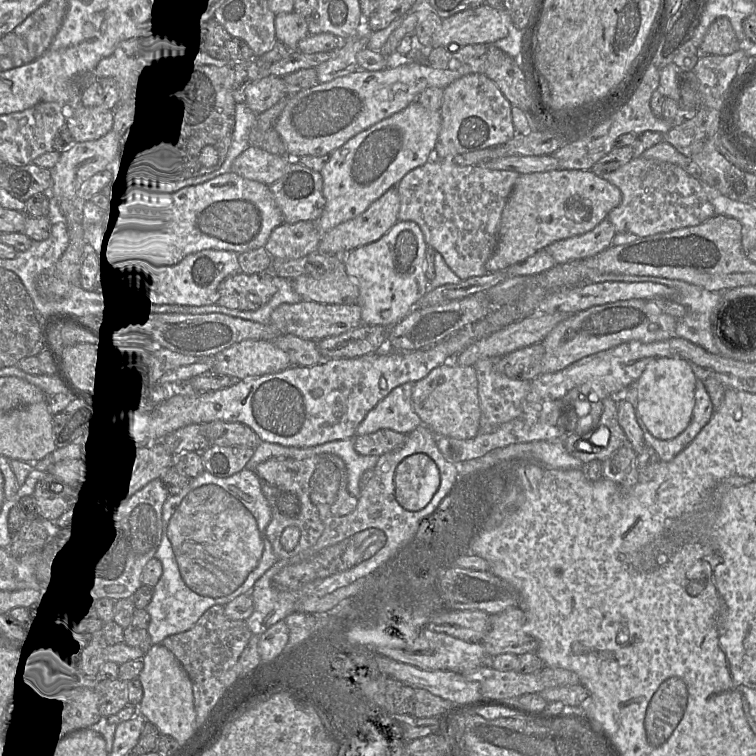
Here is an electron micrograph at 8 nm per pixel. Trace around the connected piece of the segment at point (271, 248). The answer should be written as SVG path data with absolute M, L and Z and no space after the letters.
M283 222L272 231L264 248L273 259L298 259L318 251L321 235L316 222Z

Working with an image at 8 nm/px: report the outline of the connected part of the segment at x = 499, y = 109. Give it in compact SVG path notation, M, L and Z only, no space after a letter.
M472 73L455 80L443 89L442 126L433 158L456 155L502 145L516 134L512 121L512 105L494 81L485 74Z

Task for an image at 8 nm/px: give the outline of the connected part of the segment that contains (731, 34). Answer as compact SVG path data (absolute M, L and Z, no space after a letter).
M718 17L709 26L699 46L699 58L703 55L729 55L739 50L739 42L730 20Z

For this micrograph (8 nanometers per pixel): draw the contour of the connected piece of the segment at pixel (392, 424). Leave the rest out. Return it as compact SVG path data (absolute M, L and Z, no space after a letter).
M415 382L394 388L372 408L358 425L356 435L365 435L380 429L390 429L409 434L422 424L412 407L412 391Z

